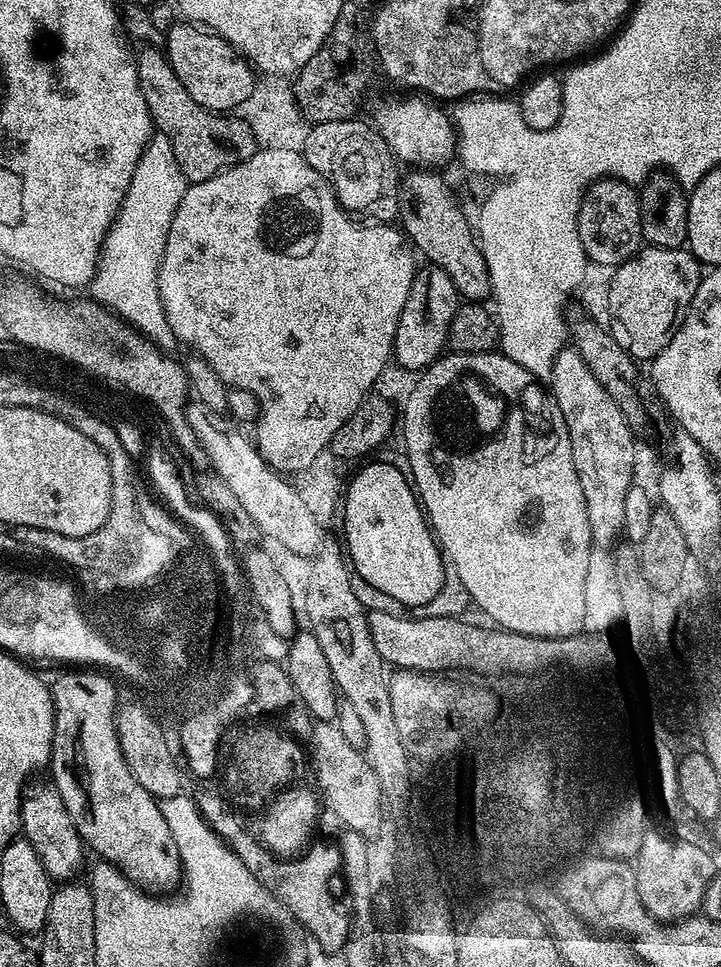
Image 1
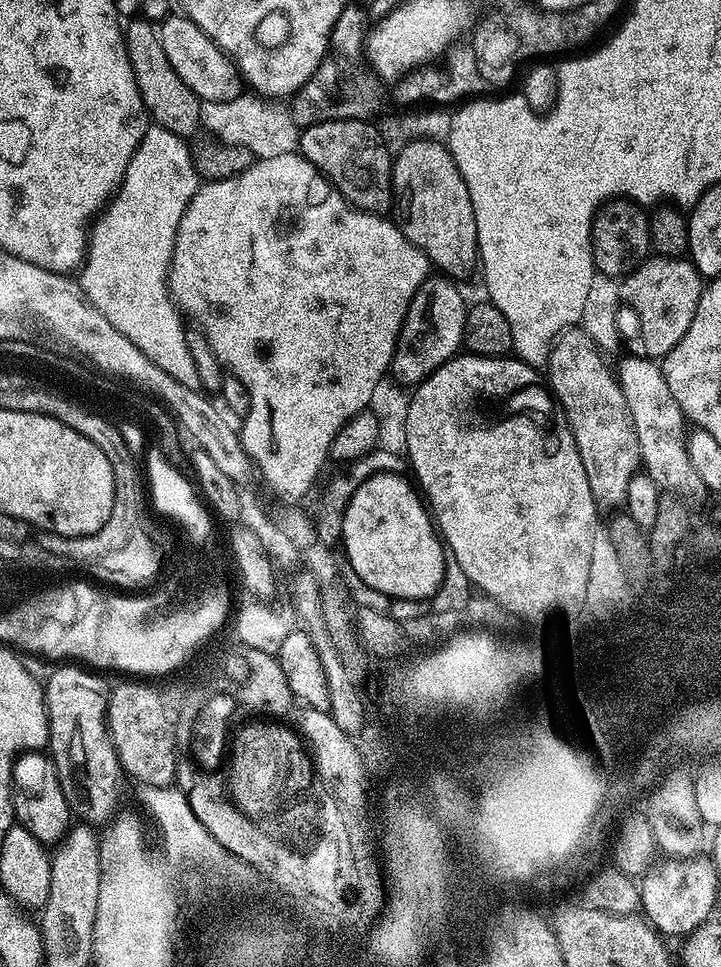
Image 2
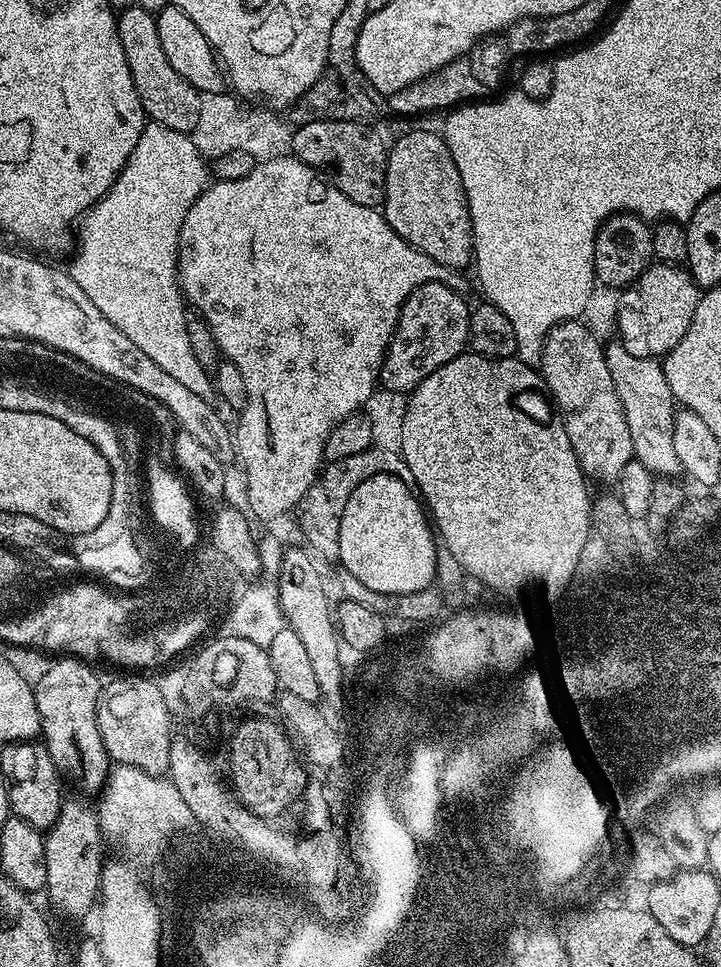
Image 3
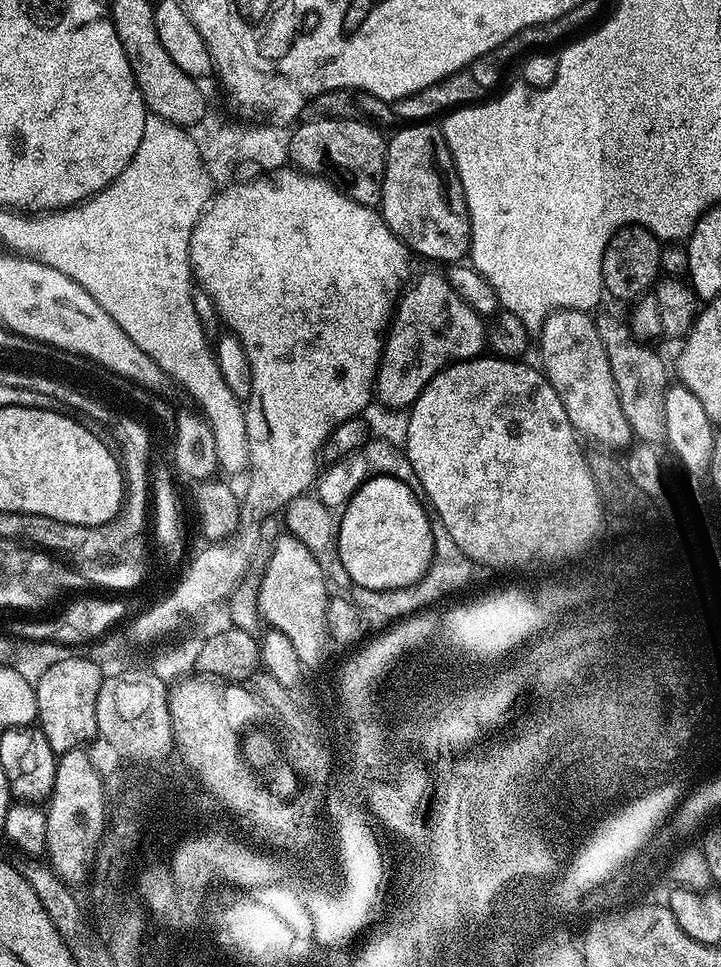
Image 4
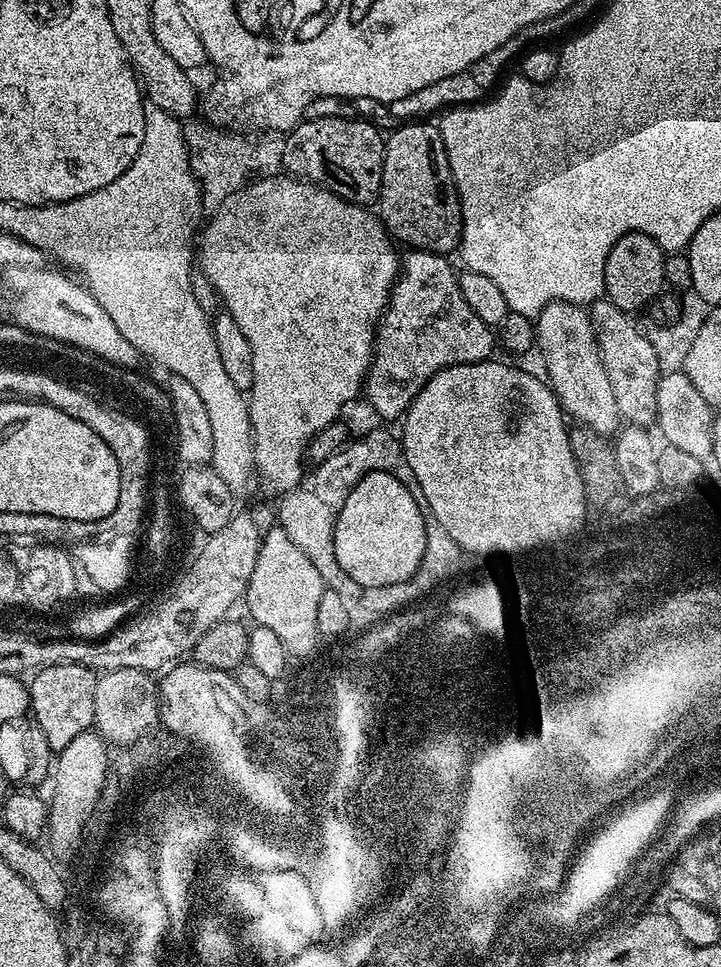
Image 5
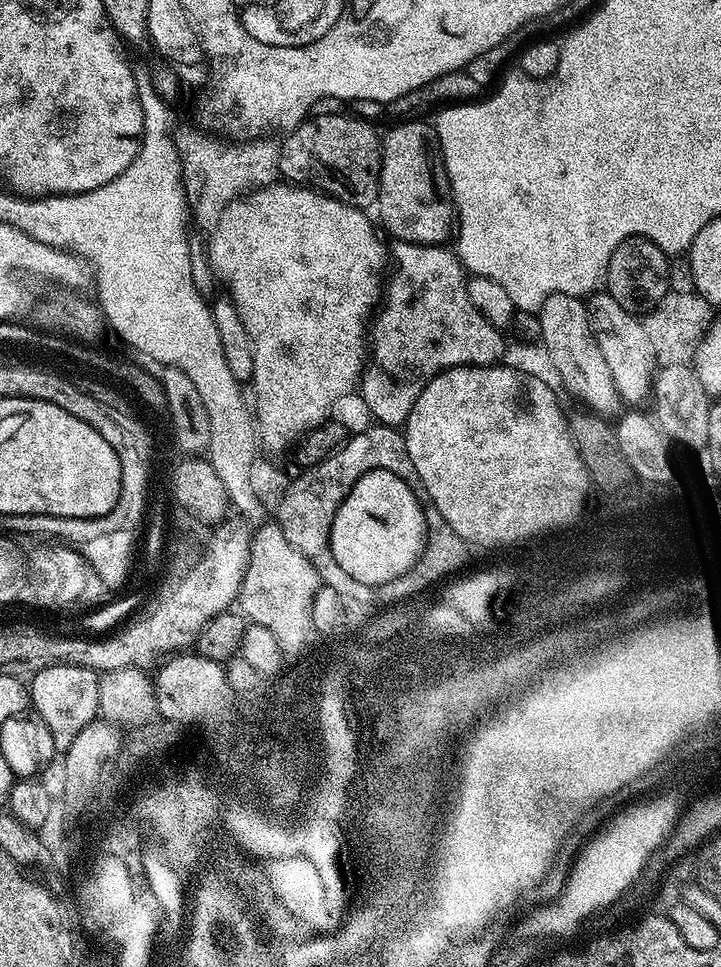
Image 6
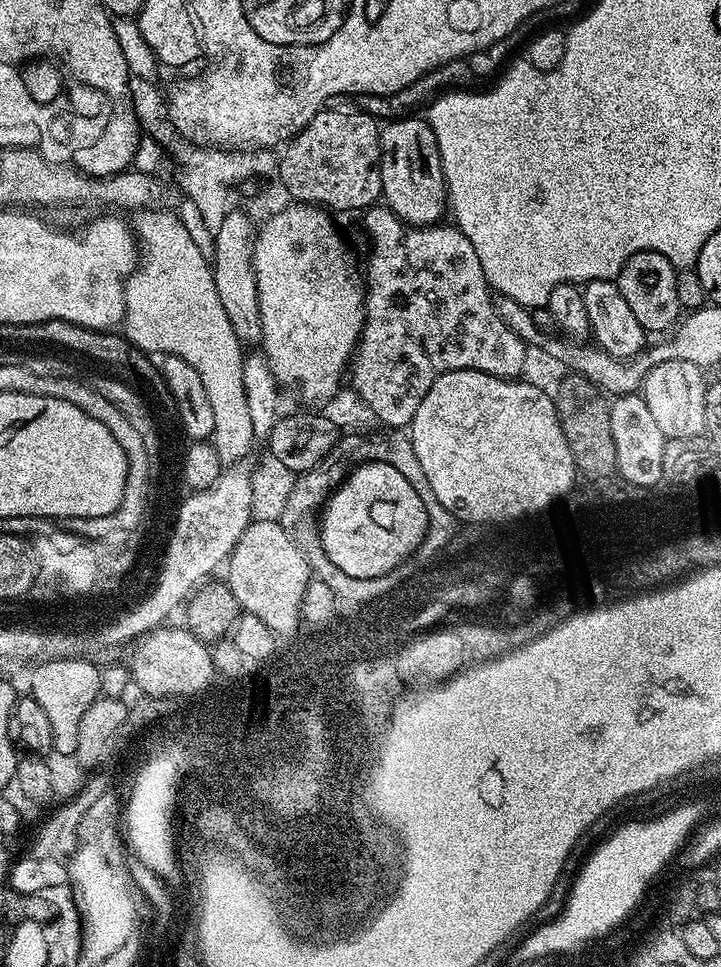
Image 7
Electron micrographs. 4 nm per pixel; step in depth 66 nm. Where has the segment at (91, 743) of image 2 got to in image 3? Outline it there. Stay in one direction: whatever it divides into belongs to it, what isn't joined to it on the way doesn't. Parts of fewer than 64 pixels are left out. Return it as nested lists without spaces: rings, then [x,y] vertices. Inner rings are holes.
[[[80,658],[57,659],[51,669],[43,675],[42,680],[34,684],[34,691],[42,721],[42,743],[47,748],[50,758],[61,773],[68,775],[69,772],[80,783],[82,791],[99,793],[108,781],[110,761],[102,742],[102,734],[98,730],[96,717],[102,699],[102,680],[96,677],[95,670],[88,664],[91,663]]]

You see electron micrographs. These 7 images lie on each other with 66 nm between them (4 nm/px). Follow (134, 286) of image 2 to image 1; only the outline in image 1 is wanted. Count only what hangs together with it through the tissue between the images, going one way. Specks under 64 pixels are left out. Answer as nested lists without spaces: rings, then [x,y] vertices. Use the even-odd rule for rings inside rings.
[[[159,134],[153,135],[142,150],[142,158],[138,158],[138,166],[134,166],[134,178],[130,178],[130,186],[126,190],[116,221],[106,234],[104,246],[100,249],[100,262],[96,266],[96,273],[92,275],[90,285],[91,299],[120,317],[125,324],[131,324],[141,336],[145,336],[161,350],[171,349],[174,337],[166,322],[166,314],[162,310],[156,271],[160,265],[162,250],[166,246],[170,222],[174,222],[174,210],[178,210],[178,202],[182,202],[189,183],[182,174],[182,166],[178,166],[178,158],[174,158],[174,148],[170,146],[168,139]]]

